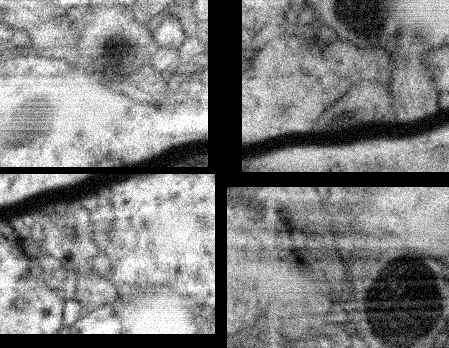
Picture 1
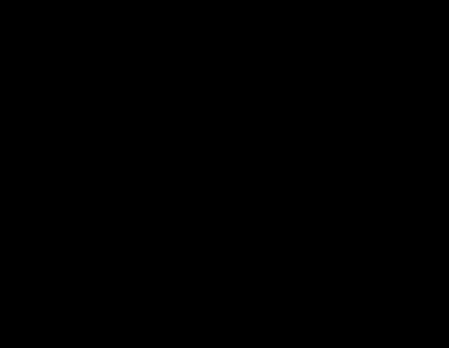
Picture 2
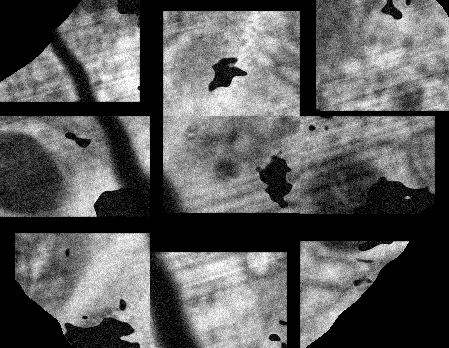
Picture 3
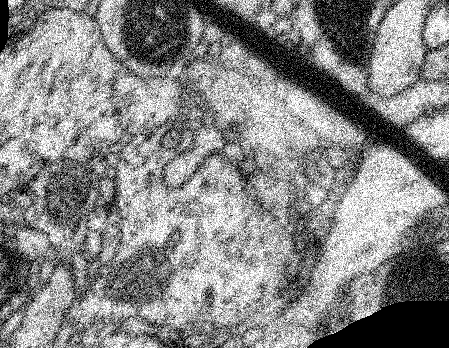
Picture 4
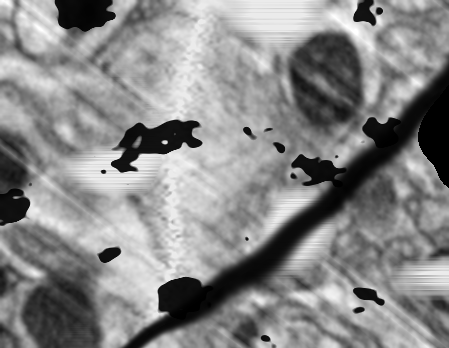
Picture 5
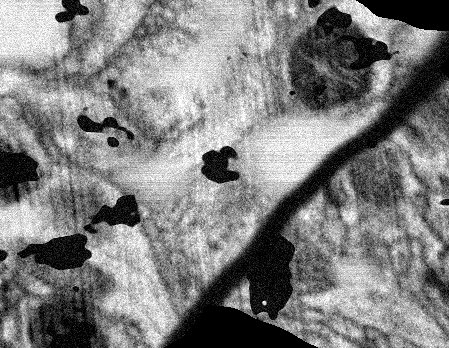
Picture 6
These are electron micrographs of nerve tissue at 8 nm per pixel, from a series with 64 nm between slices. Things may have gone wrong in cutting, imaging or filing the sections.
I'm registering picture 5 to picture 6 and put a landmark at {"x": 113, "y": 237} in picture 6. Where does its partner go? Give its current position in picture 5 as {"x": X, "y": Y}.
{"x": 110, "y": 224}

